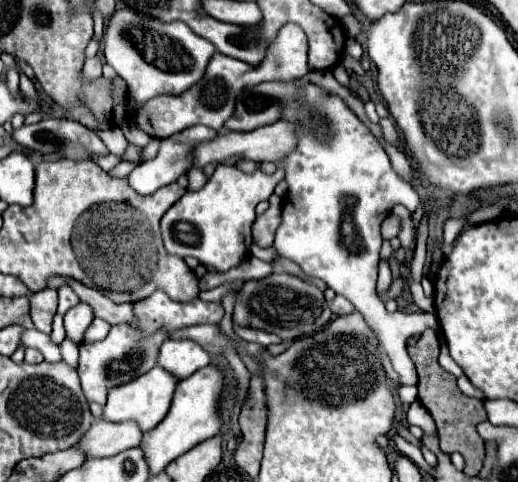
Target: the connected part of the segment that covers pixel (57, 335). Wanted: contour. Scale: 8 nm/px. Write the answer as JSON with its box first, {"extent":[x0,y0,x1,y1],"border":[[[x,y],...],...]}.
{"extent":[50,314,66,344],"border":[[[56,314],[56,316],[54,316],[54,328],[52,328],[50,338],[52,338],[56,344],[60,344],[60,342],[66,338],[66,330],[64,330],[64,316],[62,316],[62,314]]]}

